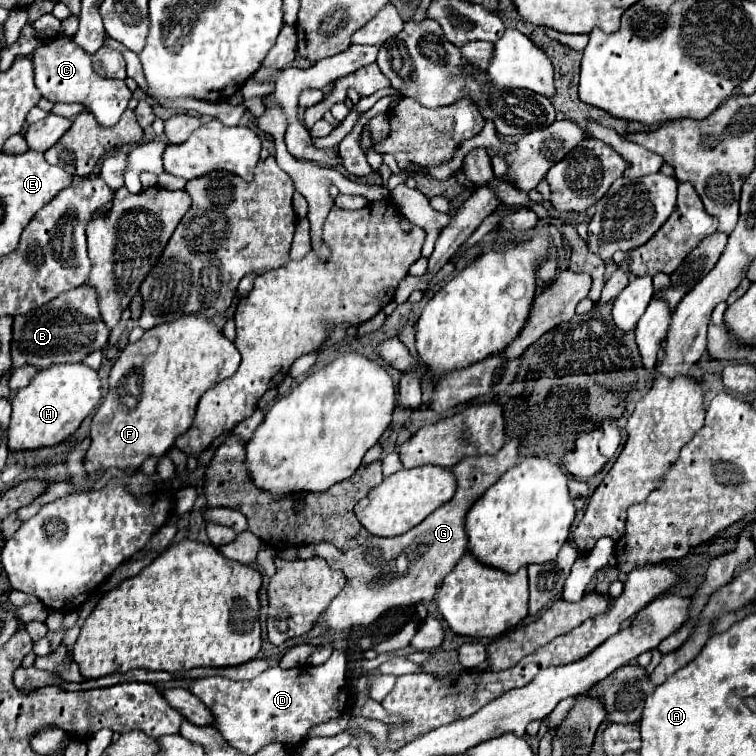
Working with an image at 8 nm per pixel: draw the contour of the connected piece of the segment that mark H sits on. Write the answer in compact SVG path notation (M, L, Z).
M83 362L59 364L59 366L49 366L47 370L39 370L35 378L31 378L29 386L15 392L11 398L13 414L11 414L11 424L9 424L9 448L35 450L35 448L53 446L67 440L79 428L79 424L91 414L91 410L99 404L99 400L101 400L101 378L97 370L85 366Z

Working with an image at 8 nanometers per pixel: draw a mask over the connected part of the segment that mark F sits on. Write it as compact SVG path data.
M185 314L173 322L165 322L165 324L159 324L159 326L153 326L151 330L147 330L139 342L135 344L127 344L127 348L121 352L121 356L117 358L117 362L113 364L111 368L111 374L109 374L109 394L105 396L103 404L99 406L99 410L95 412L93 416L93 422L91 422L91 446L87 450L87 456L85 456L85 470L87 472L95 472L99 468L139 468L143 464L143 460L147 456L163 456L175 442L175 438L183 432L187 432L187 428L191 426L193 422L193 416L195 416L195 408L197 408L197 402L199 398L203 396L203 392L207 392L209 388L213 388L217 382L229 378L237 368L239 368L239 362L241 362L241 356L239 356L239 350L235 348L235 344L231 340L227 340L221 332L221 328L215 326L213 318L203 318L201 314Z

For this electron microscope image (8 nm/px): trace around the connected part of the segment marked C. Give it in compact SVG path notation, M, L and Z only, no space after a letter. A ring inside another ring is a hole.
M55 36L55 40L51 38L43 42L33 50L31 60L35 66L35 86L43 98L53 104L83 104L101 126L115 126L131 100L131 90L127 88L125 80L113 80L95 74L93 54L85 52L73 38Z

